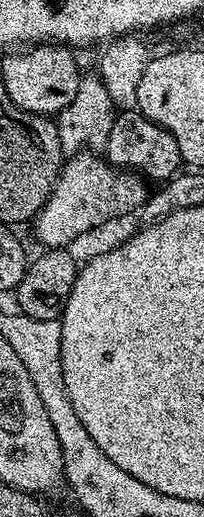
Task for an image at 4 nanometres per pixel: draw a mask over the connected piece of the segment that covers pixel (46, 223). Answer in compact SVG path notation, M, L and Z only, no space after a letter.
M96 152L73 154L65 161L56 189L36 215L36 238L44 248L67 248L76 236L120 214L139 211L150 195L141 175L117 168Z

